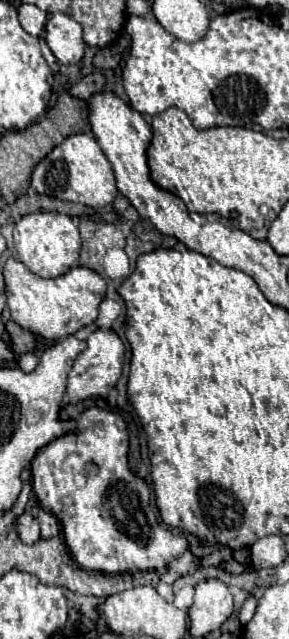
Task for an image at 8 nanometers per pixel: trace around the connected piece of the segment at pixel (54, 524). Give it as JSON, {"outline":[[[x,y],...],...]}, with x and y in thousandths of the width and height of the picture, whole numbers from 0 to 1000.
{"outline":[[[138,798],[131,804],[131,817],[138,817],[138,829],[145,829],[145,842],[180,842],[208,836],[208,817],[187,804]]]}

